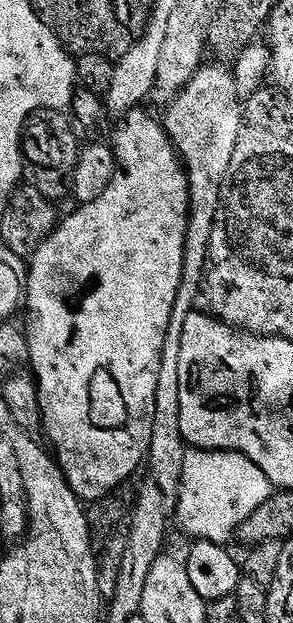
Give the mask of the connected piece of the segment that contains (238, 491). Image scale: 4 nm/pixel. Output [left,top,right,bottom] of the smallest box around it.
[176,450,272,519]

